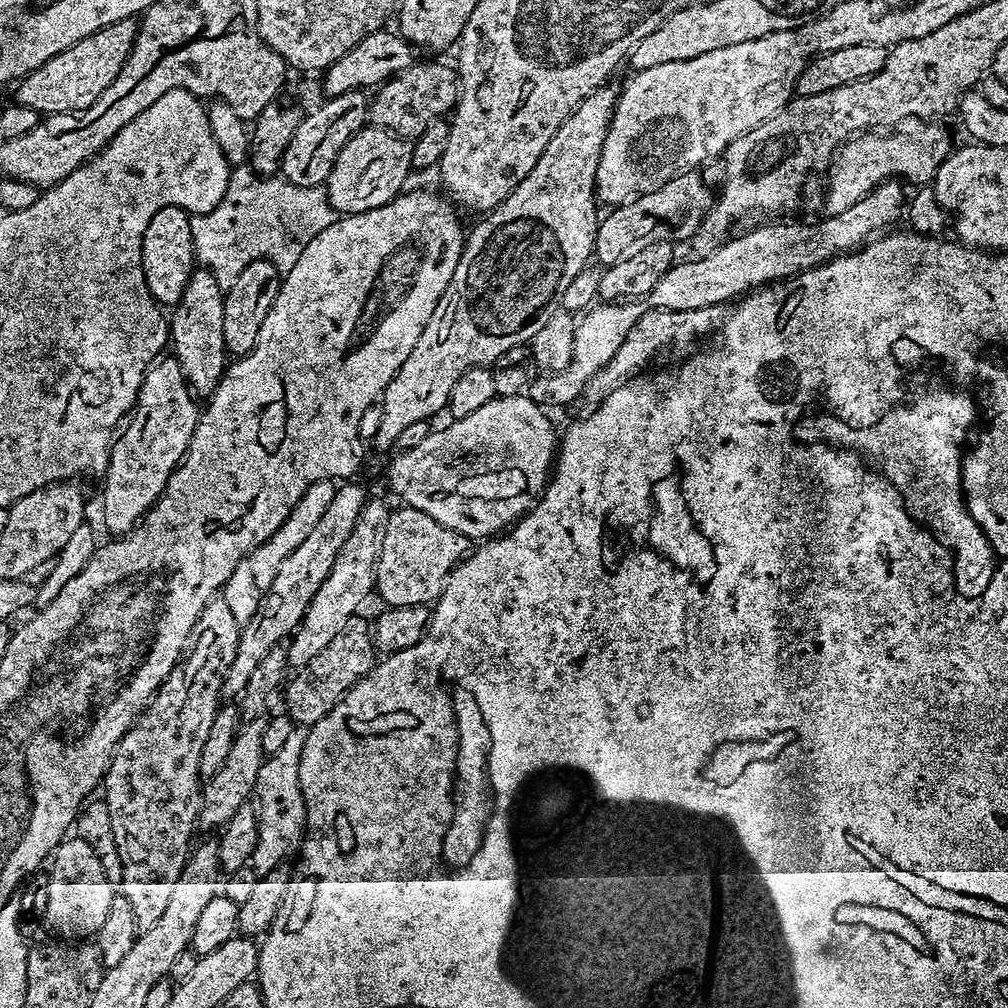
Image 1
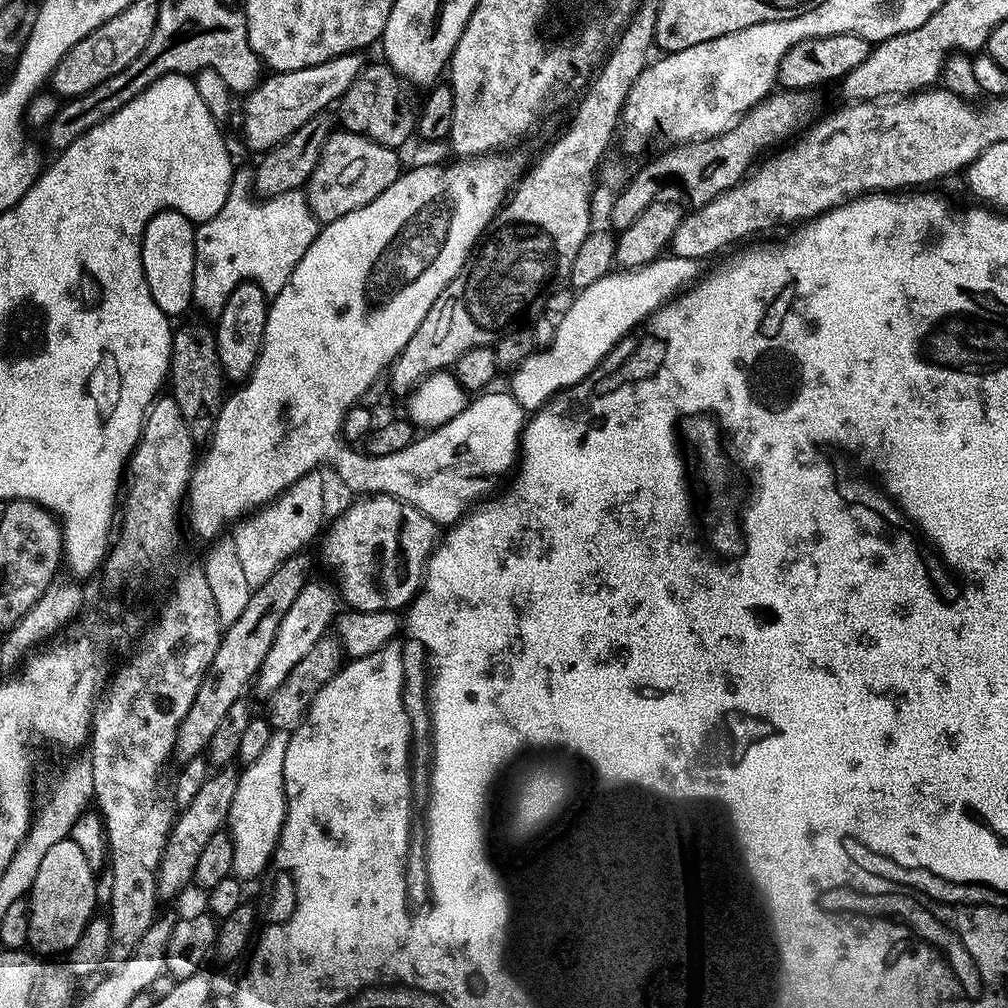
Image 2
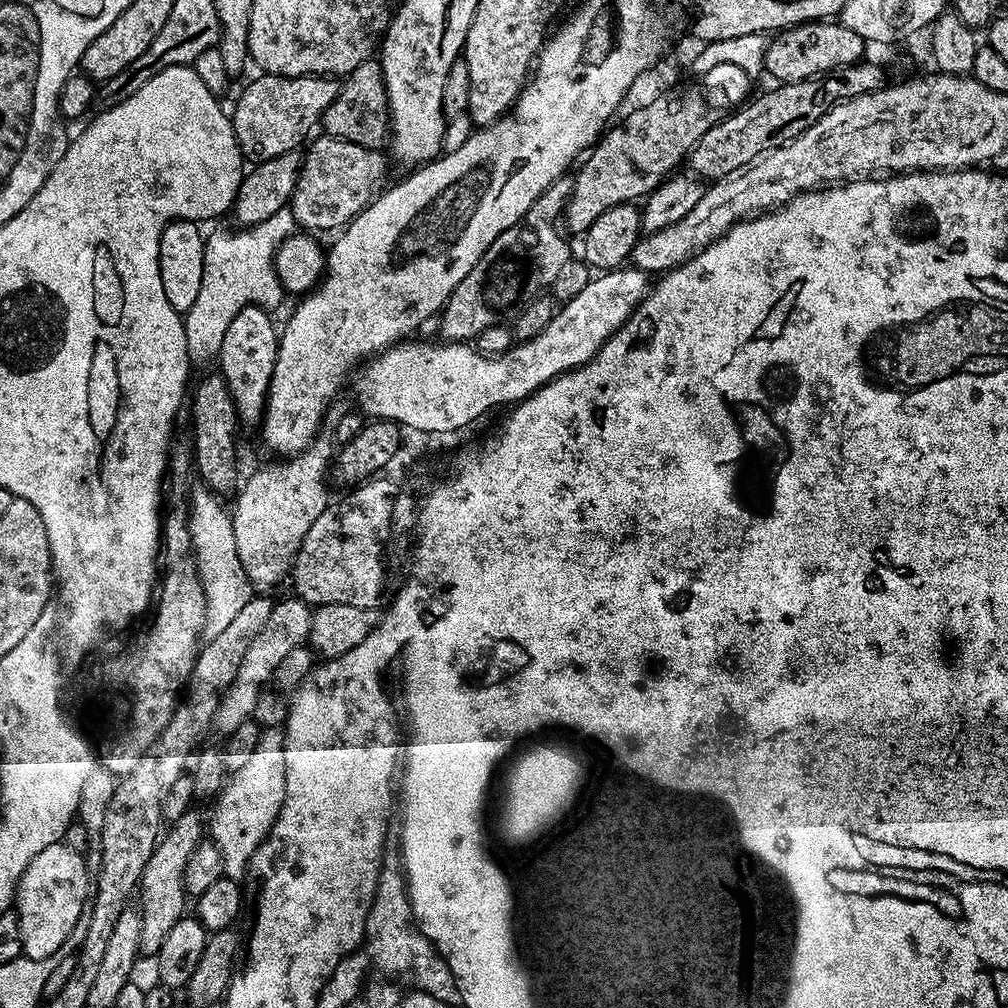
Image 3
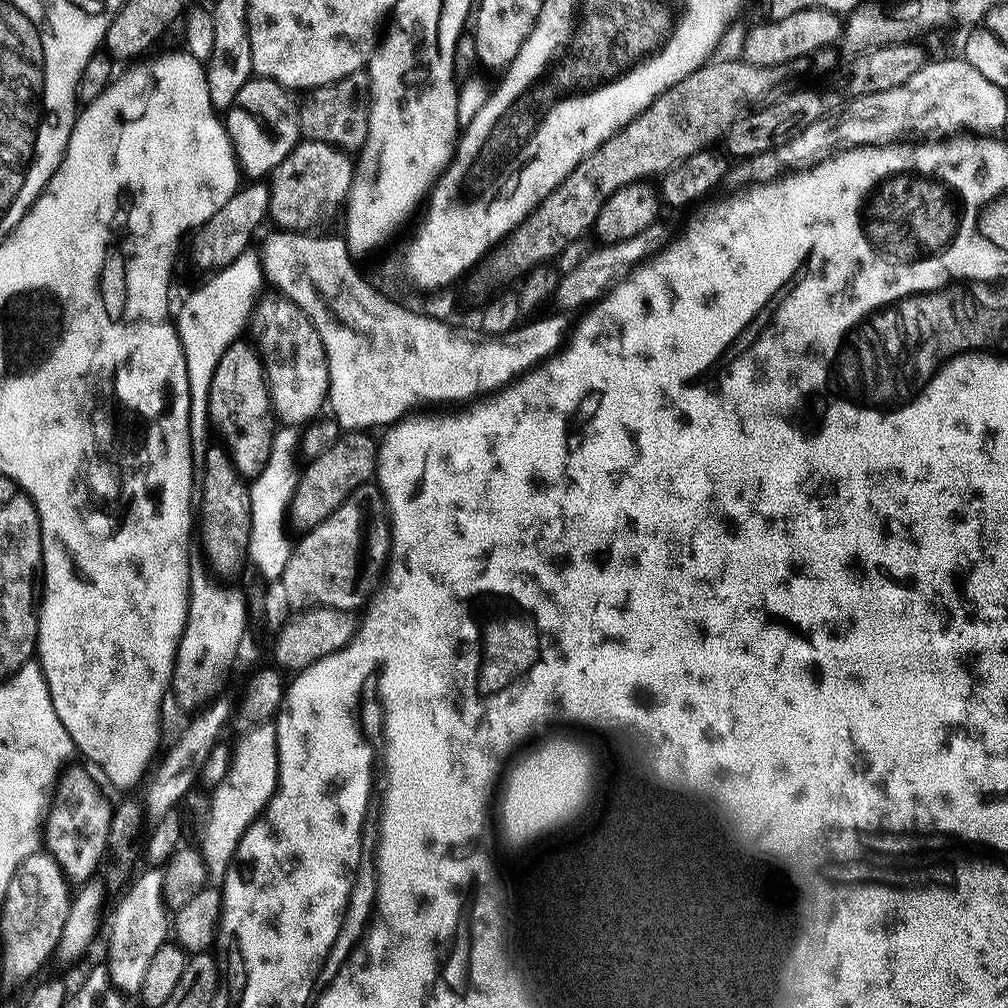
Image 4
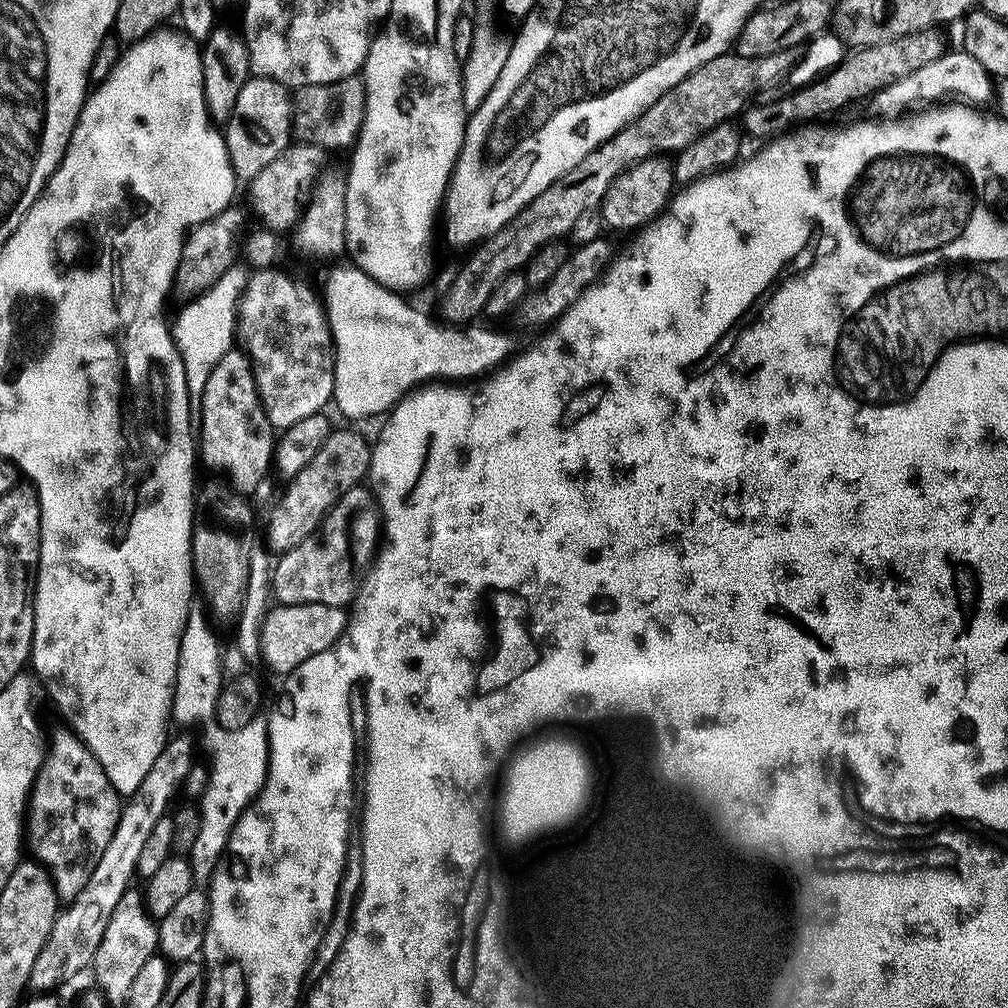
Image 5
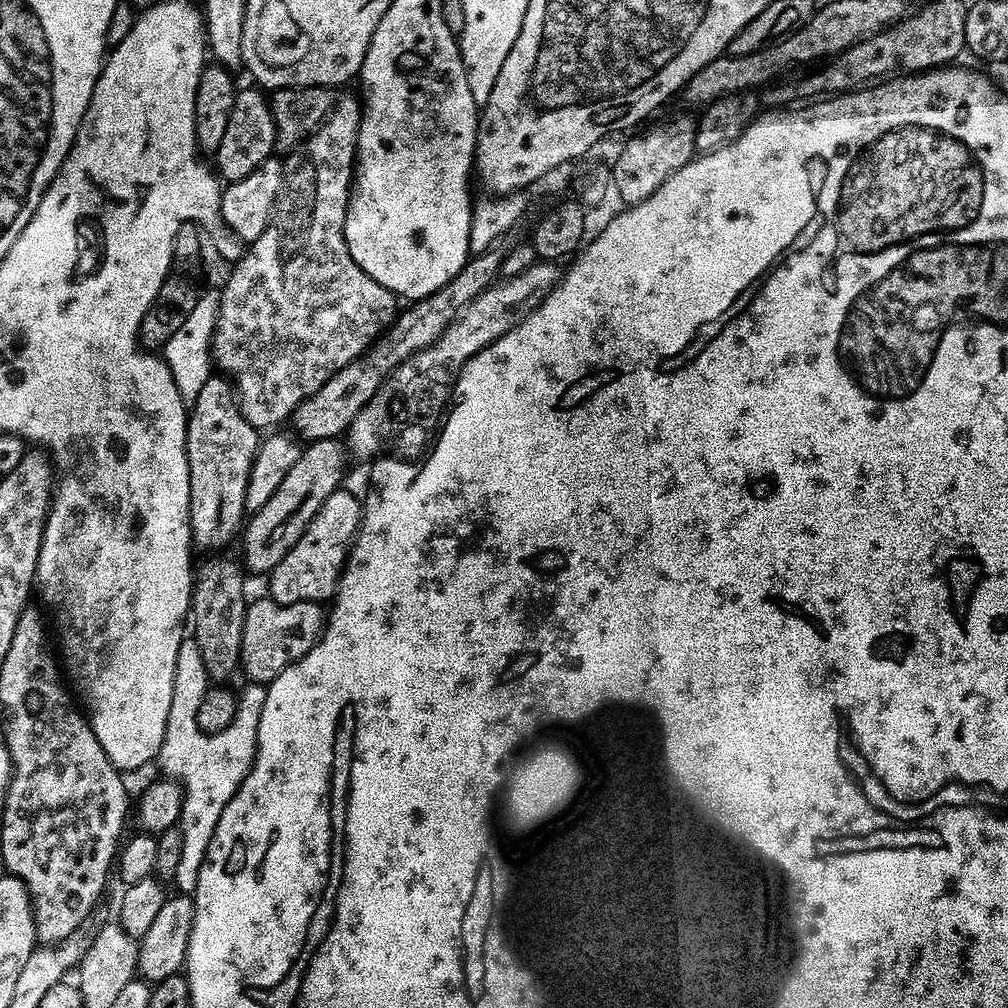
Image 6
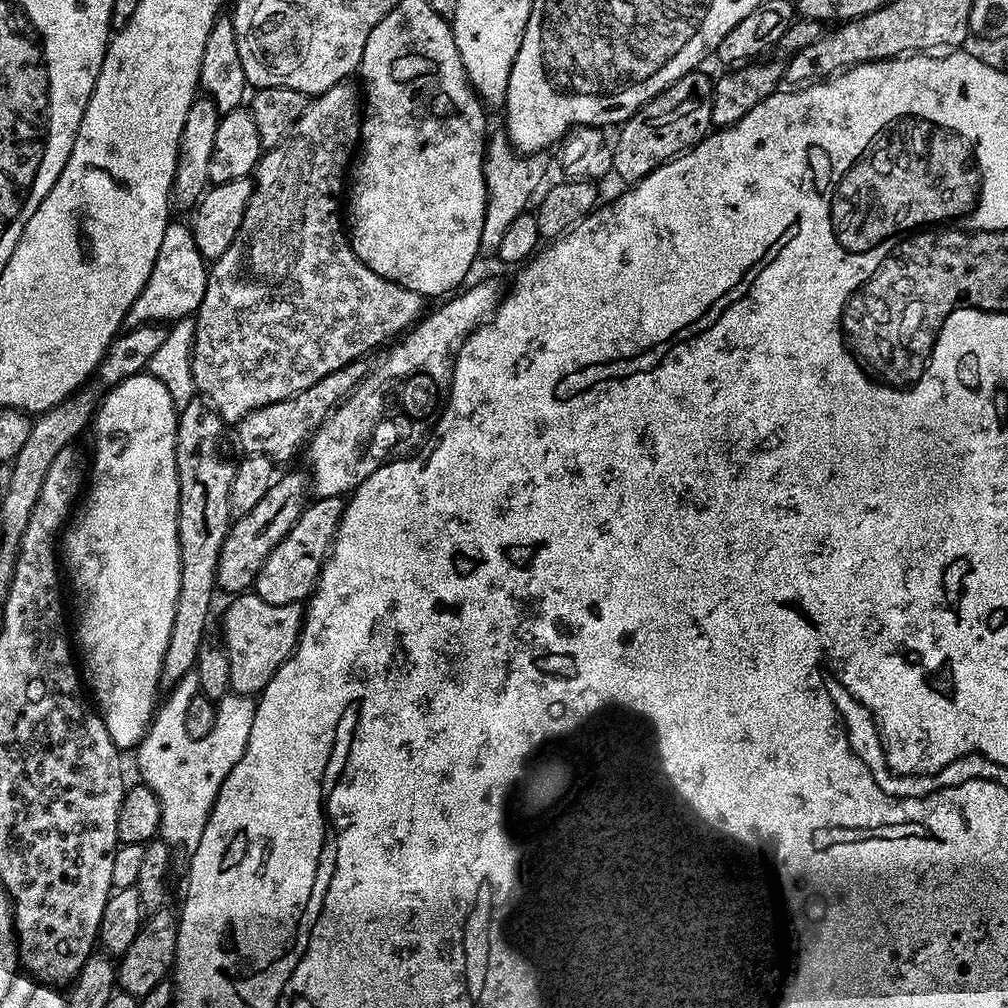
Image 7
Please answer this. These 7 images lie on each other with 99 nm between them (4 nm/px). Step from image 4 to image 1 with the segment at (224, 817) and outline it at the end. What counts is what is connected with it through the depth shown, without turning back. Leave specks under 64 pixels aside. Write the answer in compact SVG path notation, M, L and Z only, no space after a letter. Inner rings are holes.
M293 727L290 738L273 754L265 759L264 765L258 770L254 804L258 809L258 836L254 846L250 864L257 873L273 872L279 864L285 863L288 855L295 853L302 843L306 827L304 819L304 799L300 789L298 770L300 755L308 737L303 727Z

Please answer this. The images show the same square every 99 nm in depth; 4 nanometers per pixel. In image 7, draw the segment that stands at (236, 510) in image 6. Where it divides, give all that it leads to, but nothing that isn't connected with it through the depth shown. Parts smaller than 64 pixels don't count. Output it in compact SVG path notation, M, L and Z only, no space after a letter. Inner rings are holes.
M200 398L179 409L176 421L176 465L180 483L180 597L174 614L174 626L164 655L162 680L173 686L196 667L196 655L205 643L204 627L212 608L212 592L216 587L216 566L222 542L233 518L230 512L230 488L237 474L237 465L220 457L220 435L225 421Z

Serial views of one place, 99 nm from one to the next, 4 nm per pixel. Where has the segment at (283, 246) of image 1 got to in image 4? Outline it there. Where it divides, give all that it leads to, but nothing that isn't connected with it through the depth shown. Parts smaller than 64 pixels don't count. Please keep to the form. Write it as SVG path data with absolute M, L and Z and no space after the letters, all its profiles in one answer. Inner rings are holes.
M255 251L243 252L234 262L225 268L217 268L201 288L196 288L184 300L180 313L175 313L176 333L180 335L180 345L186 358L186 374L190 382L190 454L196 452L196 460L200 460L200 452L206 454L210 447L208 432L208 399L210 398L210 382L214 382L214 370L218 370L218 362L222 362L222 354L234 341L241 339L243 330L254 316L258 304L256 295L260 287L265 287L264 266Z

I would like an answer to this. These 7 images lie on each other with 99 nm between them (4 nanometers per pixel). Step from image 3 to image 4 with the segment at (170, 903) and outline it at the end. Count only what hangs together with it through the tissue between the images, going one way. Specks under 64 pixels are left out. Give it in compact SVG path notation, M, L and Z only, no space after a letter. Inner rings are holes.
M148 866L145 869L144 873L141 871L123 889L123 892L125 891L124 897L117 902L116 909L112 912L112 921L108 924L108 961L106 961L108 976L111 987L115 991L125 994L139 993L142 982L146 978L146 969L149 968L150 961L153 960L154 954L158 954L158 950L170 936L170 912L164 903L162 890L164 873L156 866Z

